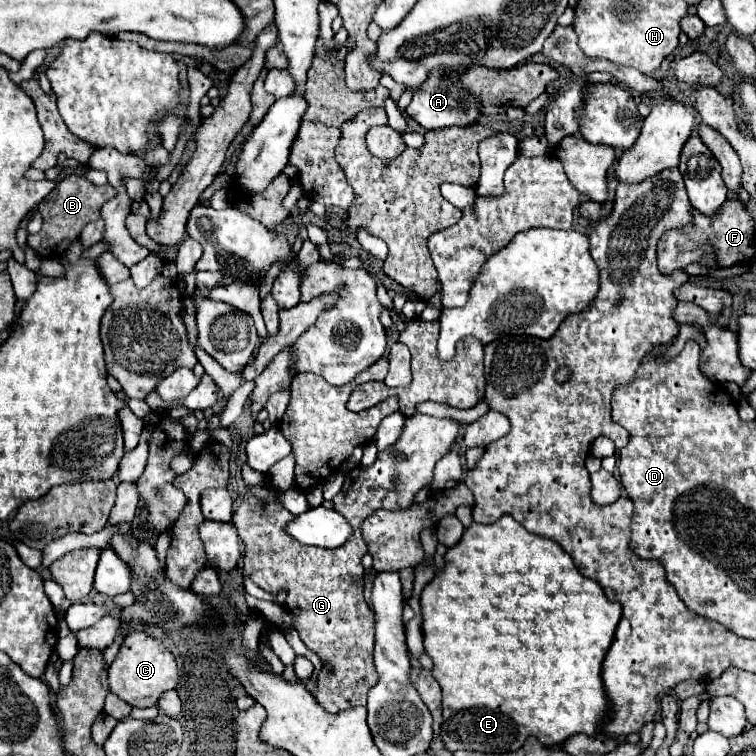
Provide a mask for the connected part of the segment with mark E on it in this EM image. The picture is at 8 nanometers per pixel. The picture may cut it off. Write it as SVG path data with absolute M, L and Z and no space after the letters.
M503 515L499 521L491 525L473 523L465 529L461 541L447 549L443 557L445 565L435 577L423 587L419 595L421 603L421 631L423 631L423 645L425 653L433 659L433 677L441 685L443 693L443 725L441 725L441 739L445 743L445 749L455 753L459 749L463 751L481 751L481 753L507 753L517 751L527 737L537 737L543 745L553 747L565 741L565 737L583 733L593 735L599 729L599 723L603 721L605 713L609 711L609 701L605 697L605 689L601 683L601 663L605 659L605 653L613 641L615 627L621 619L621 605L611 603L603 589L583 577L573 559L551 539L545 539L541 535L531 535L523 525L519 525L511 515Z

